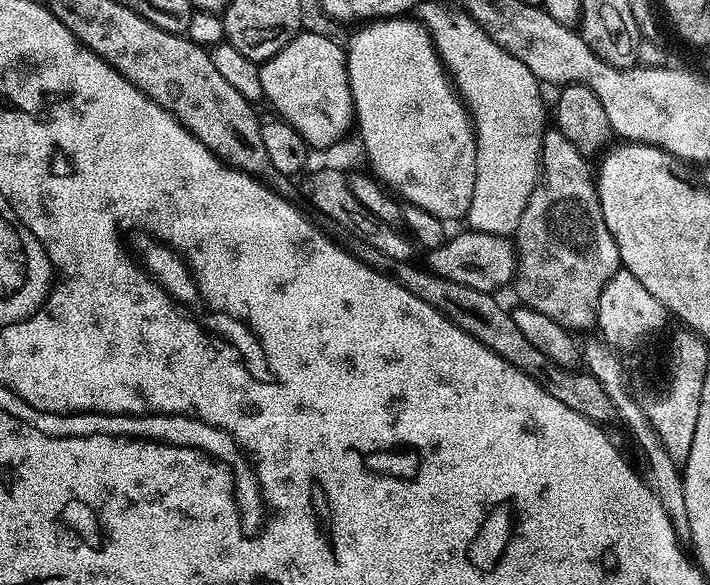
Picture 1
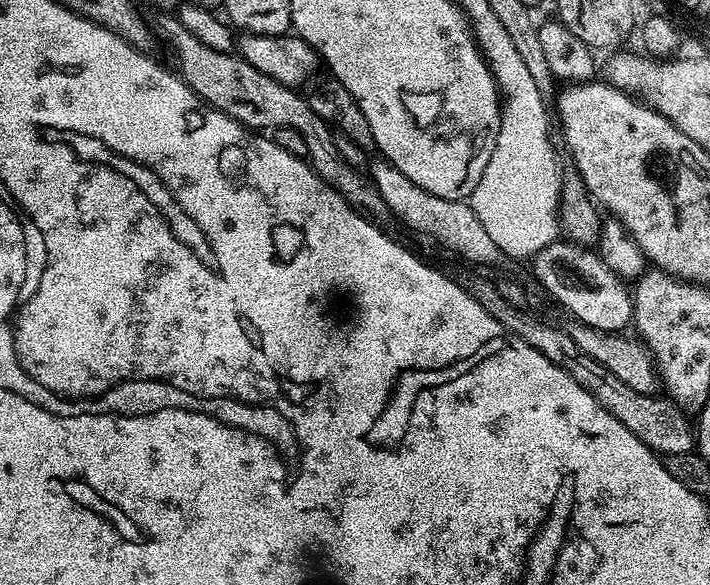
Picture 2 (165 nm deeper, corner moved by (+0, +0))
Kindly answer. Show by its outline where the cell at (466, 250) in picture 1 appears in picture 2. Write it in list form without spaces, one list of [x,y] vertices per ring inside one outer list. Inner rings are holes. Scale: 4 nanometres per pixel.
[[[553,242],[530,258],[530,272],[554,299],[583,327],[593,332],[620,334],[632,324],[633,293],[617,280],[599,255],[581,250],[571,243]]]

